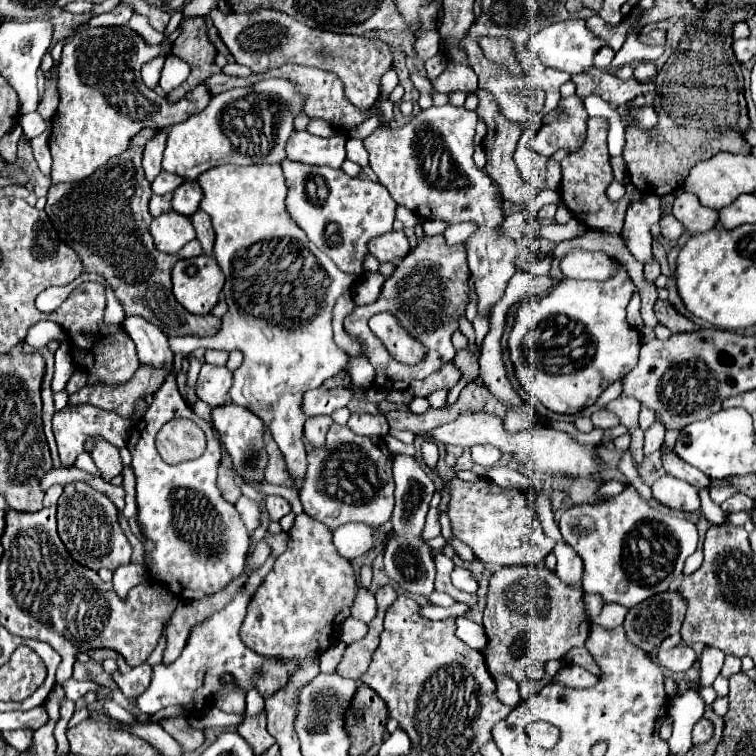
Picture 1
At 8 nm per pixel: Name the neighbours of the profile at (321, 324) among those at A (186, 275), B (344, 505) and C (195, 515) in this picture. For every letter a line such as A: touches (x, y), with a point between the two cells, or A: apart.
A: touches (222, 272)
B: touches (305, 471)
C: touches (169, 346)

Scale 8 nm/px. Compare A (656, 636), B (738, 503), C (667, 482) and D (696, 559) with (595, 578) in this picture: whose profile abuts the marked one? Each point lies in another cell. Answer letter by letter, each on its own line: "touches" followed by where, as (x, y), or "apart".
A: touches (648, 597)
B: apart
C: touches (673, 510)
D: touches (686, 559)

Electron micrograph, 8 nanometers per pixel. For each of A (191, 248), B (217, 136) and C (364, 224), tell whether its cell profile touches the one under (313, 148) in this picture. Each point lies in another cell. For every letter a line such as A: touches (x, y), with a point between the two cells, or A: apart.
A: apart
B: touches (287, 145)
C: touches (314, 164)

